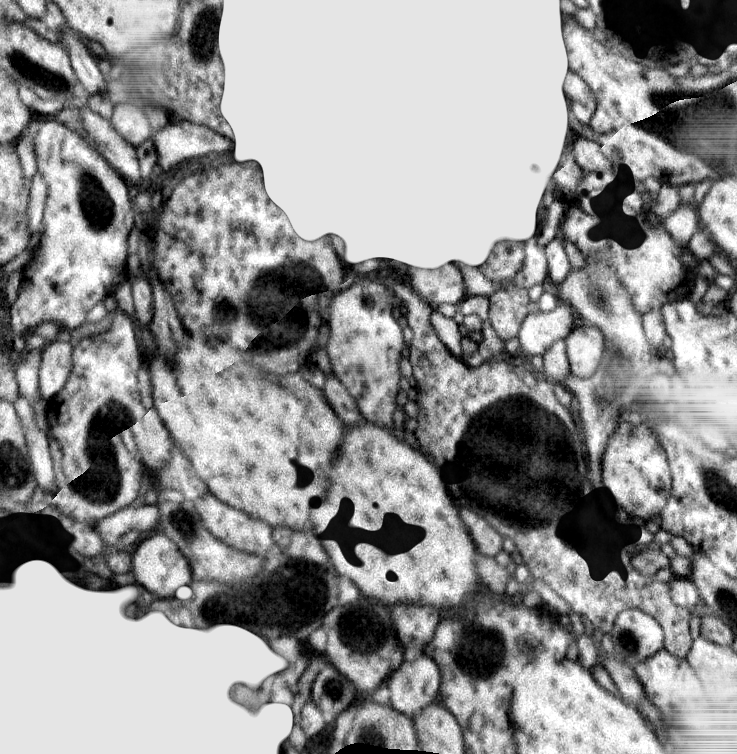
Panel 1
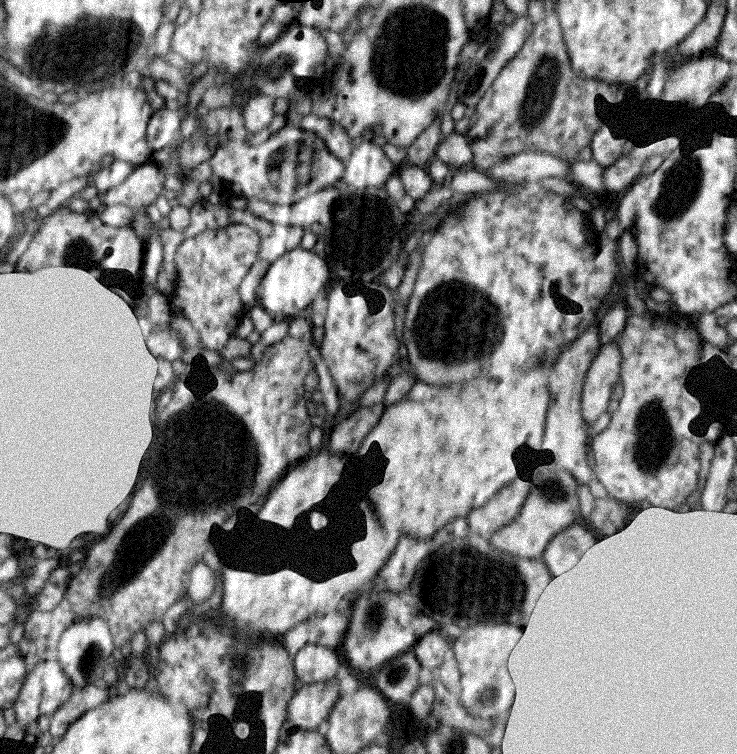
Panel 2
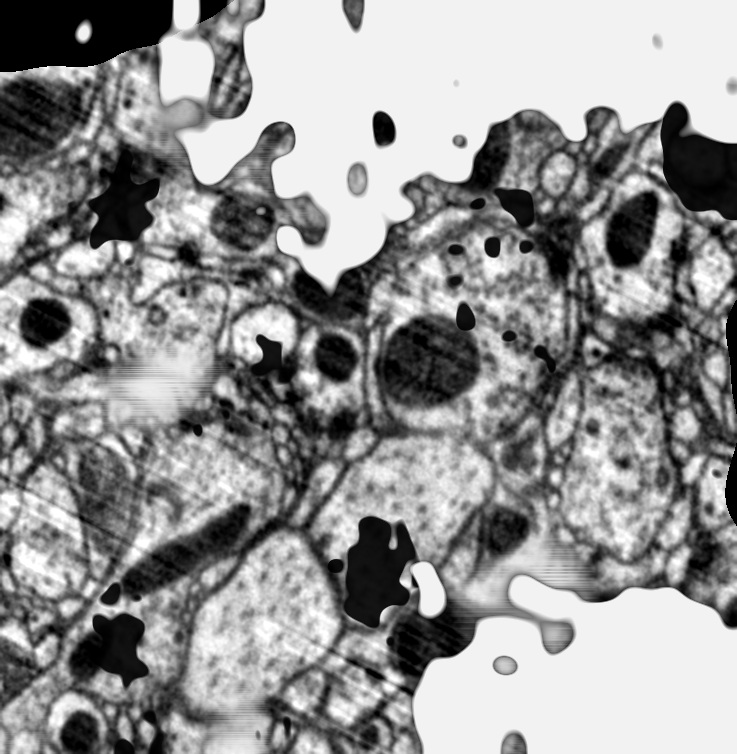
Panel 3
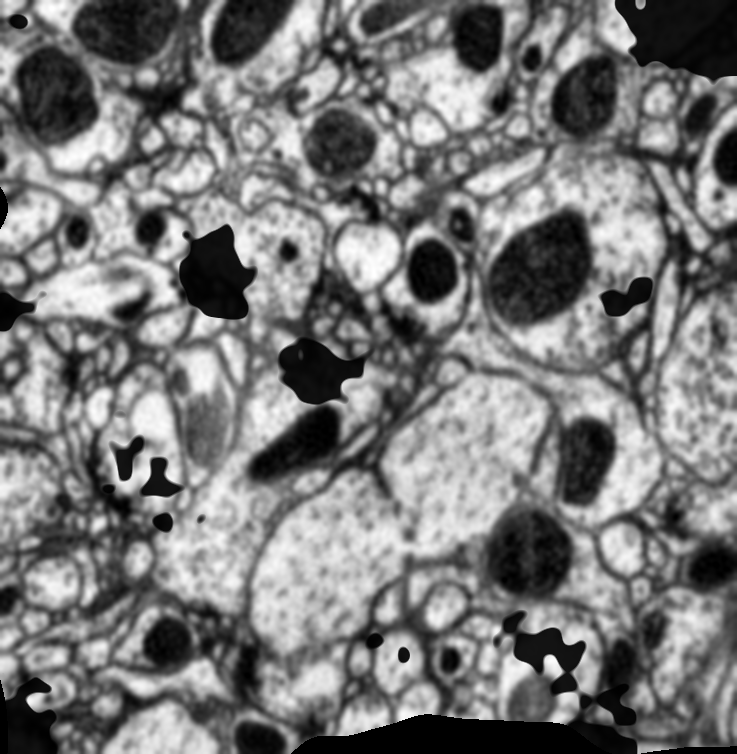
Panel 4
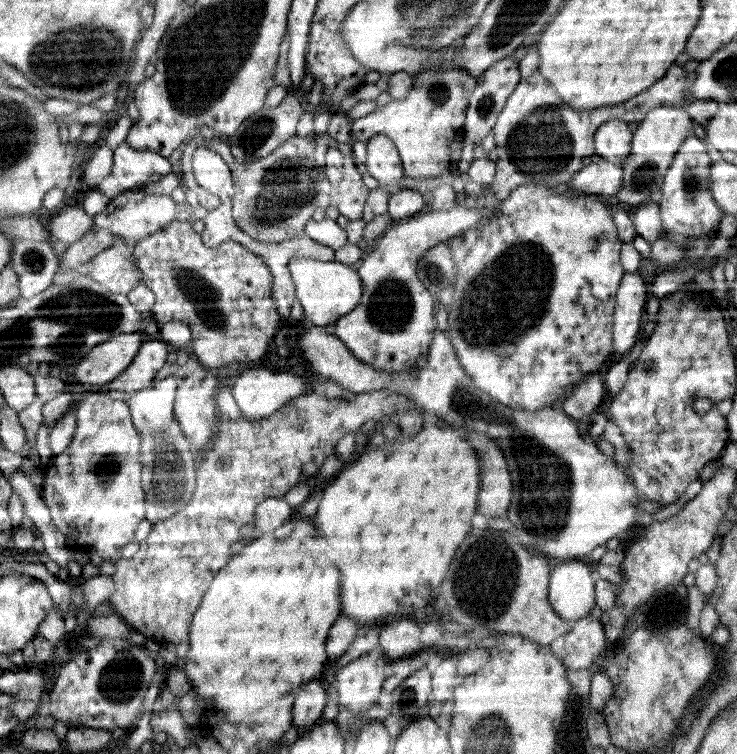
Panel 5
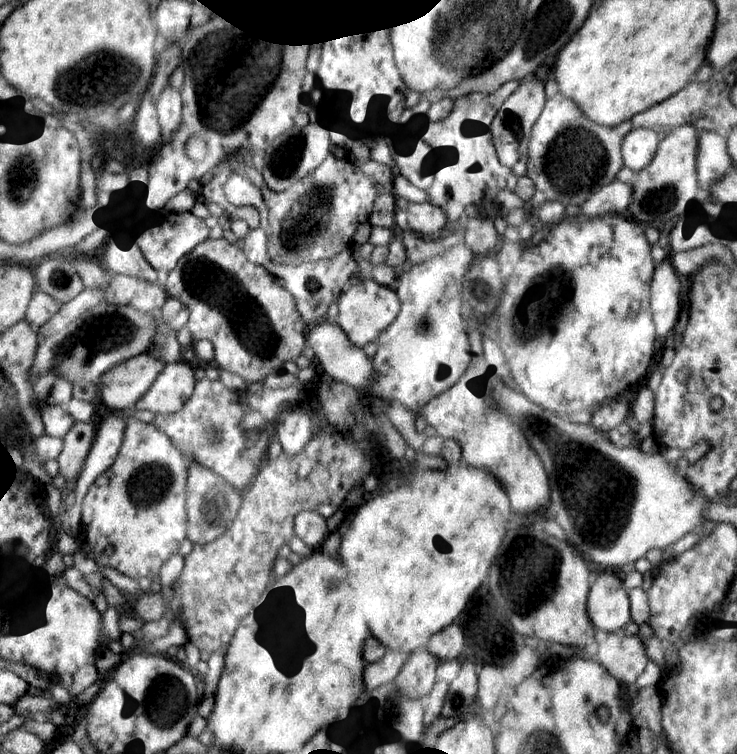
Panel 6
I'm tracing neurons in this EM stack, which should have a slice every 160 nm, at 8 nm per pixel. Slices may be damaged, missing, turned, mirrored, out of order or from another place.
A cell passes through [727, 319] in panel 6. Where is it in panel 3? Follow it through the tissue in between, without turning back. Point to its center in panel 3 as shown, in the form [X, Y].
[618, 483]

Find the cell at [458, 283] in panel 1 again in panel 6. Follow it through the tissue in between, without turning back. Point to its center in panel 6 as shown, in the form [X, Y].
[367, 311]

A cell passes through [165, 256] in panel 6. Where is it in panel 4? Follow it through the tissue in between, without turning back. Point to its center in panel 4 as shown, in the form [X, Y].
[187, 174]

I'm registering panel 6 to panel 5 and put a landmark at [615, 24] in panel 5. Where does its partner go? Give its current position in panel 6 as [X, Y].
[640, 30]

